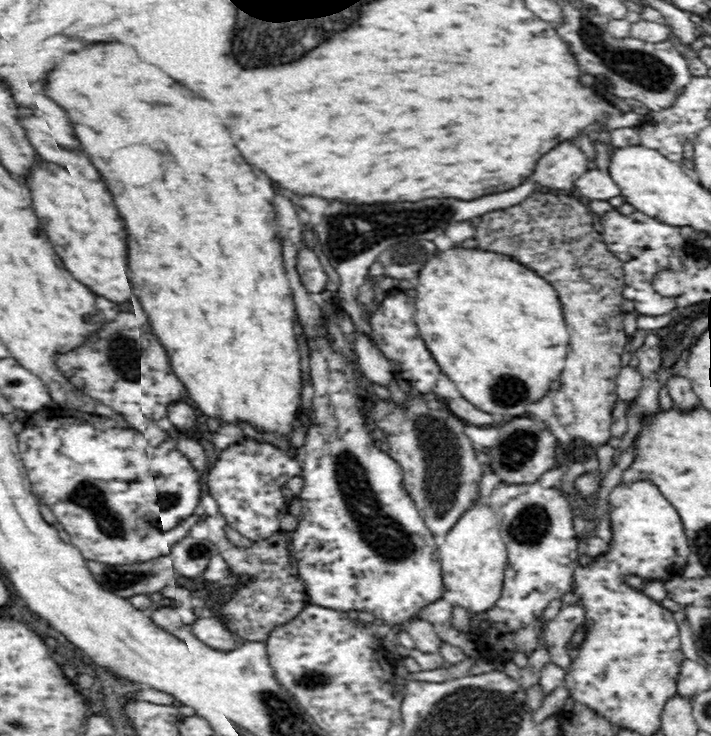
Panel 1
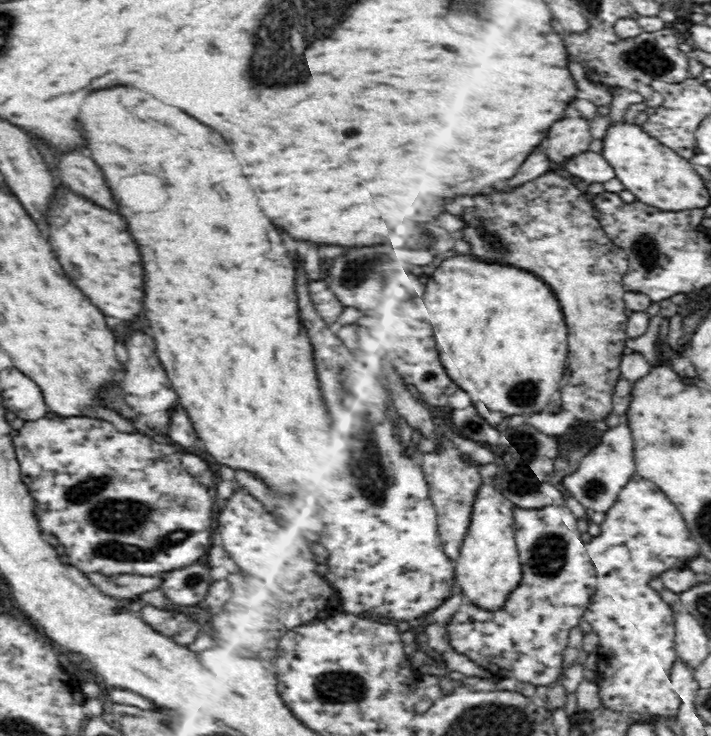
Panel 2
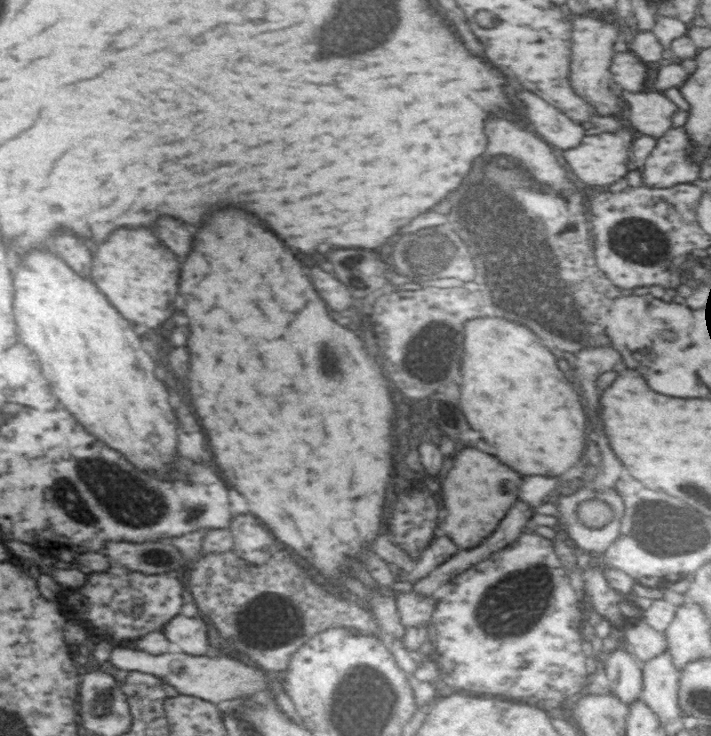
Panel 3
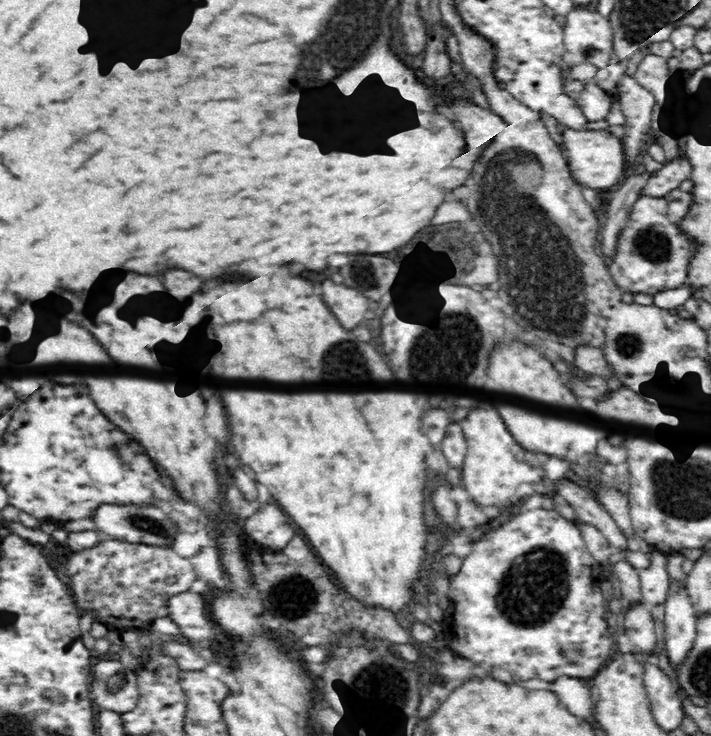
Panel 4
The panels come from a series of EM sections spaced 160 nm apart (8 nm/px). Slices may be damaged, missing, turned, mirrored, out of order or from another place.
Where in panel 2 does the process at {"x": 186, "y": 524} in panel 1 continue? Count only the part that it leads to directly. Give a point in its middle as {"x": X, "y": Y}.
{"x": 128, "y": 587}

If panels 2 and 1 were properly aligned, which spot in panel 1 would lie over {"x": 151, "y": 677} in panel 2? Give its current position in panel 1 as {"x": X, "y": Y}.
{"x": 153, "y": 668}

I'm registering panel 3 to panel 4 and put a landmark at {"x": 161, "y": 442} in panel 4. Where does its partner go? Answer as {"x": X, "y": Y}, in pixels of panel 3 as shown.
{"x": 145, "y": 468}

